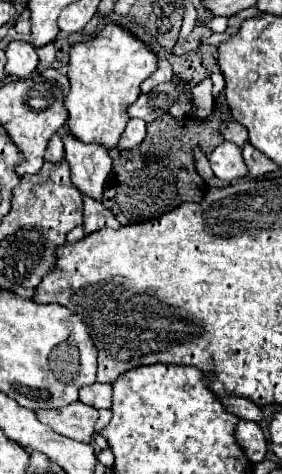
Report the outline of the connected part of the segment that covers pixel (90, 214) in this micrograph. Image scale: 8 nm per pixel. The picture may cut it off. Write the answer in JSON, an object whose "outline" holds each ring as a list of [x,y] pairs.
{"outline":[[[83,197],[83,231],[85,235],[91,235],[103,227],[121,227],[119,221],[115,221],[115,217],[111,215],[109,209],[103,209],[101,201],[87,201],[87,197]]]}

